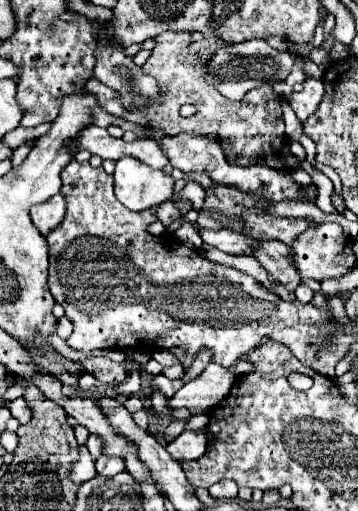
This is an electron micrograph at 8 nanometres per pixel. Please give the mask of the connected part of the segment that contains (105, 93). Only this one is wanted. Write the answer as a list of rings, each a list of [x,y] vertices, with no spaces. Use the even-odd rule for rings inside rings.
[[[170,32],[156,38],[156,48],[152,50],[152,56],[146,60],[142,70],[158,80],[164,94],[160,98],[160,104],[152,102],[146,108],[140,108],[136,112],[128,112],[122,108],[118,94],[110,88],[106,88],[102,82],[90,78],[86,82],[86,90],[92,92],[98,98],[98,104],[120,118],[132,120],[140,126],[150,128],[162,128],[170,136],[176,136],[180,132],[198,132],[198,134],[214,134],[220,140],[228,140],[232,144],[232,152],[238,156],[240,166],[254,166],[264,164],[274,170],[298,170],[300,160],[294,158],[290,152],[290,142],[284,132],[284,118],[282,118],[282,100],[272,90],[272,86],[260,86],[256,92],[248,92],[244,100],[232,102],[218,94],[214,86],[206,82],[204,70],[208,68],[206,62],[214,54],[216,48],[226,46],[218,40],[206,40],[204,36],[198,36],[198,32]],[[184,104],[194,104],[198,108],[198,114],[192,118],[182,118],[180,108]]]

